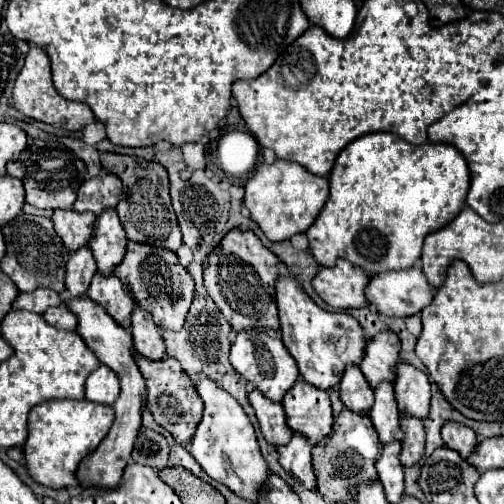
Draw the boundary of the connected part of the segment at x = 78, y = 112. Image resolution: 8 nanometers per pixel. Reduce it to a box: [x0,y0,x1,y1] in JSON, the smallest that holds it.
[12,45,96,131]

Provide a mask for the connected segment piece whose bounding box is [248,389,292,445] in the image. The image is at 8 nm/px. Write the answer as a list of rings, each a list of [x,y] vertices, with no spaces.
[[[256,389],[248,395],[248,399],[256,411],[264,439],[272,445],[288,443],[288,439],[292,437],[292,429],[286,423],[286,413],[282,409],[282,403],[270,401]]]

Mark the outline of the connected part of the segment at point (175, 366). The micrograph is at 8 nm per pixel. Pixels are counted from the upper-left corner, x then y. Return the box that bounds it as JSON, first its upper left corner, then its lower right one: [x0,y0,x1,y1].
[134,351,202,445]

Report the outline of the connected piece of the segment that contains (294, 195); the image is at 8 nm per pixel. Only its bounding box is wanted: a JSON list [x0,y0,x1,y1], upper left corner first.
[244,159,330,241]

